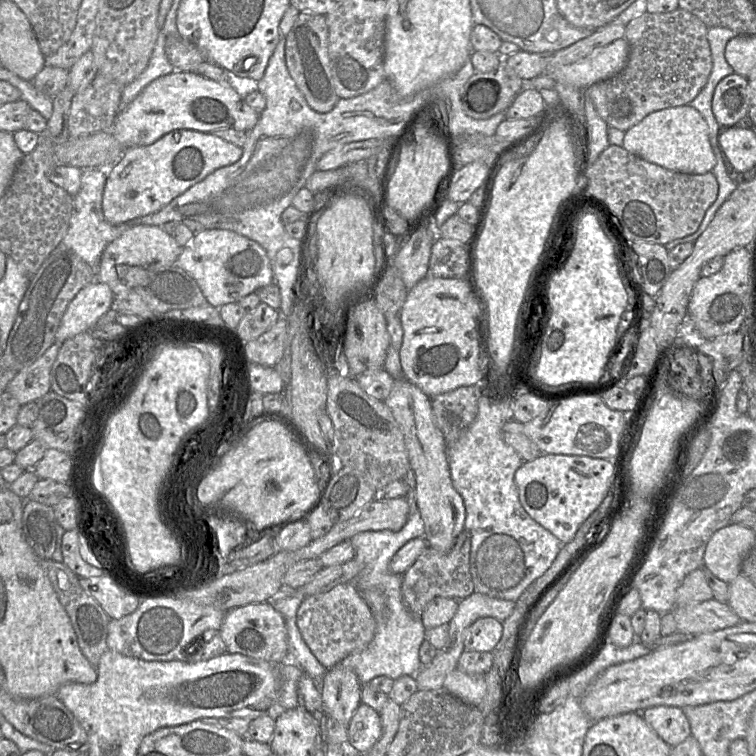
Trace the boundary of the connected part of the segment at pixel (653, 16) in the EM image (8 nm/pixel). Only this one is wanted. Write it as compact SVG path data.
M677 8L674 11L671 12L667 12L667 13L649 13L649 12L645 12L642 15L640 15L639 17L636 17L634 19L632 19L627 25L626 25L626 30L625 30L625 35L624 38L626 39L628 45L629 45L629 54L628 54L628 60L627 63L625 65L625 67L616 75L614 75L613 77L607 79L607 80L603 80L603 81L599 81L596 82L590 86L588 86L587 88L584 89L584 104L585 104L585 97L586 95L589 96L589 98L591 99L591 101L593 102L596 111L598 112L598 114L600 115L600 117L610 126L610 127L614 127L617 128L619 130L622 131L627 131L628 129L630 129L631 127L633 127L634 125L638 124L644 117L646 117L648 114L655 112L655 111L659 111L665 108L670 108L670 107L677 107L677 106L682 106L682 105L688 105L689 102L691 102L696 96L697 94L700 92L700 90L704 87L704 85L706 84L708 77L711 73L712 70L712 57L711 57L711 51L710 51L710 46L708 43L708 38L707 38L707 31L708 31L708 27L695 15L691 14L690 12L683 10L681 8Z

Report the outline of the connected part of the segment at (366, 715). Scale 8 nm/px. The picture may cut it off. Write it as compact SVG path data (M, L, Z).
M361 703L348 724L349 751L363 754L369 751L382 734L381 715L367 704Z

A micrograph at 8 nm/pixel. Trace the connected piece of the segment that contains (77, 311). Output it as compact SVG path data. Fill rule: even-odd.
M98 280L82 288L65 310L56 332L54 343L63 343L66 339L76 334L90 331L97 320L110 309L113 297L114 294L111 288L106 283Z

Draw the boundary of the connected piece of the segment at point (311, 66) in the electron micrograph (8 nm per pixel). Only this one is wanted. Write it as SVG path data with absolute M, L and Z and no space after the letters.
M300 12L292 29L285 36L285 41L287 69L307 104L318 113L331 111L339 97L334 89L328 55L328 26L326 17L321 14Z

